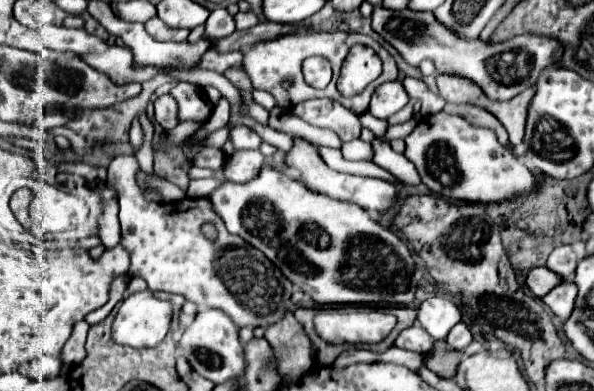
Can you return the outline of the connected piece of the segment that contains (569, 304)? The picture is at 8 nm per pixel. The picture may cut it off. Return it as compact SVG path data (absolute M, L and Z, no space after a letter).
M562 282L560 286L556 286L550 294L546 294L542 300L544 304L562 320L570 318L572 310L574 310L574 300L576 300L578 288L574 282Z

